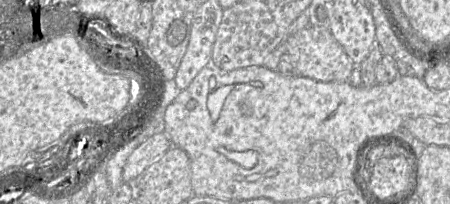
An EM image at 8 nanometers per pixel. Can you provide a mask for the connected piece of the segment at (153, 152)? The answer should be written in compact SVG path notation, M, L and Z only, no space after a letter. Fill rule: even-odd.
M165 133L152 135L140 144L128 157L122 171L122 181L136 182L143 172L171 147Z

